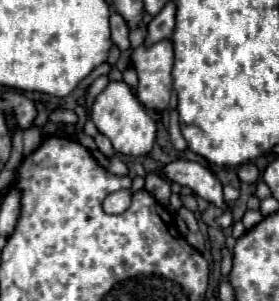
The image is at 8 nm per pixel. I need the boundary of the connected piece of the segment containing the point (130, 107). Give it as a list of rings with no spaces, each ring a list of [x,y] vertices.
[[[110,81],[108,87],[94,99],[90,109],[90,119],[98,127],[98,131],[110,139],[116,153],[140,157],[150,153],[156,141],[156,123],[144,109],[144,105],[132,95],[132,89],[124,81]]]

